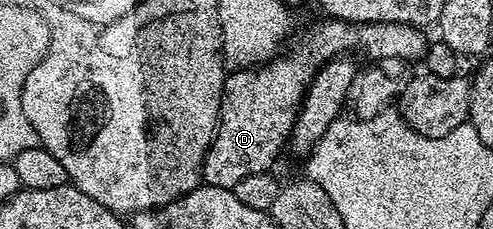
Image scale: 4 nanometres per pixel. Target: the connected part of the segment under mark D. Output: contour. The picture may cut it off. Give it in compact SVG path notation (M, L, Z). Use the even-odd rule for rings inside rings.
M323 19L323 24L314 24L306 32L306 41L298 40L290 48L287 56L275 55L261 66L251 66L234 70L227 75L222 88L222 101L219 103L218 124L214 132L214 140L203 159L201 179L206 184L217 188L234 189L236 182L248 178L248 174L269 172L275 166L282 148L287 147L294 123L298 121L298 109L310 87L310 80L326 61L343 54L353 53L353 48L362 47L370 55L371 61L376 60L408 60L425 57L428 39L421 27L413 24L346 24L343 20Z

